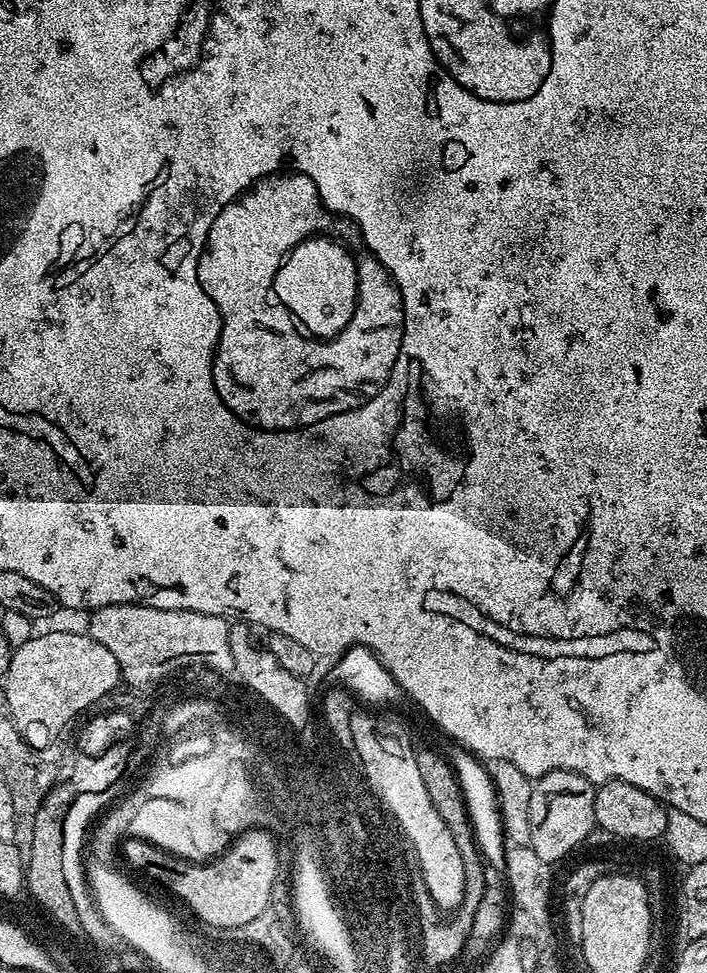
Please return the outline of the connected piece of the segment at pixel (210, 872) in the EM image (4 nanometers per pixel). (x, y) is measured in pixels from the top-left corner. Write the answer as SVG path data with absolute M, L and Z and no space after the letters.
M263 828L244 830L223 854L207 862L197 862L176 856L149 840L128 838L123 841L122 856L138 871L169 888L192 911L189 913L195 919L210 926L235 930L262 914L270 902L272 875L280 863L275 843L273 833Z

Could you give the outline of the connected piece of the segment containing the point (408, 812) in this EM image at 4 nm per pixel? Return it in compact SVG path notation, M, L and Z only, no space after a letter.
M356 710L350 718L350 729L354 738L354 746L361 748L361 766L367 784L380 788L380 798L387 815L393 816L400 823L403 839L411 845L420 863L421 874L432 895L433 902L443 910L456 910L464 903L464 863L462 854L458 854L458 846L438 810L430 802L426 794L426 786L422 782L422 774L418 774L416 761L417 749L408 741L408 732L392 720L388 728L380 728L376 721L377 714L372 710Z

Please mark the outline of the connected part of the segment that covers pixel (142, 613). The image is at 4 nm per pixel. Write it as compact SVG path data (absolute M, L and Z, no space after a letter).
M115 604L97 608L89 616L92 617L88 620L88 628L86 627L87 635L92 636L94 642L102 642L102 646L106 646L106 650L110 650L110 654L114 654L122 678L130 678L130 652L146 652L146 648L166 648L170 652L196 650L196 642L200 642L200 640L196 640L196 636L198 638L206 636L206 640L210 640L216 636L216 630L222 632L222 623L216 622L214 614L202 614L194 610L158 610L141 604Z

